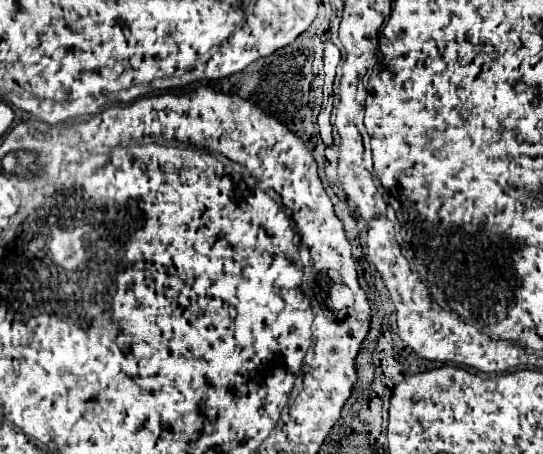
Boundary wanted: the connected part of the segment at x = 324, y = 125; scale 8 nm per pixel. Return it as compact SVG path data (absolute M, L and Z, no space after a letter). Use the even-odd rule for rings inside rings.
M326 101L323 103L323 109L317 118L317 124L319 126L319 132L323 142L327 145L331 145L332 138L332 124L330 122L331 111L333 109L332 101Z

